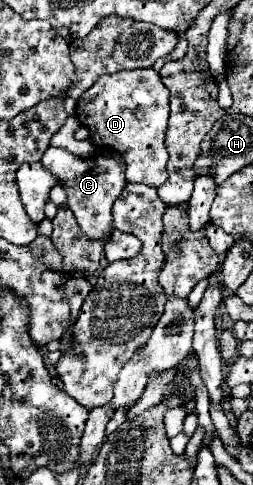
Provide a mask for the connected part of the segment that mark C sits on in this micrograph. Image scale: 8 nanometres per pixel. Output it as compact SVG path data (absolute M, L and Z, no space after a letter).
M48 147L40 163L58 177L58 183L64 187L68 195L68 207L76 215L76 221L88 239L104 241L114 231L112 223L112 205L116 197L122 193L126 185L124 177L124 159L116 155L92 155L92 157L76 157L60 147Z

